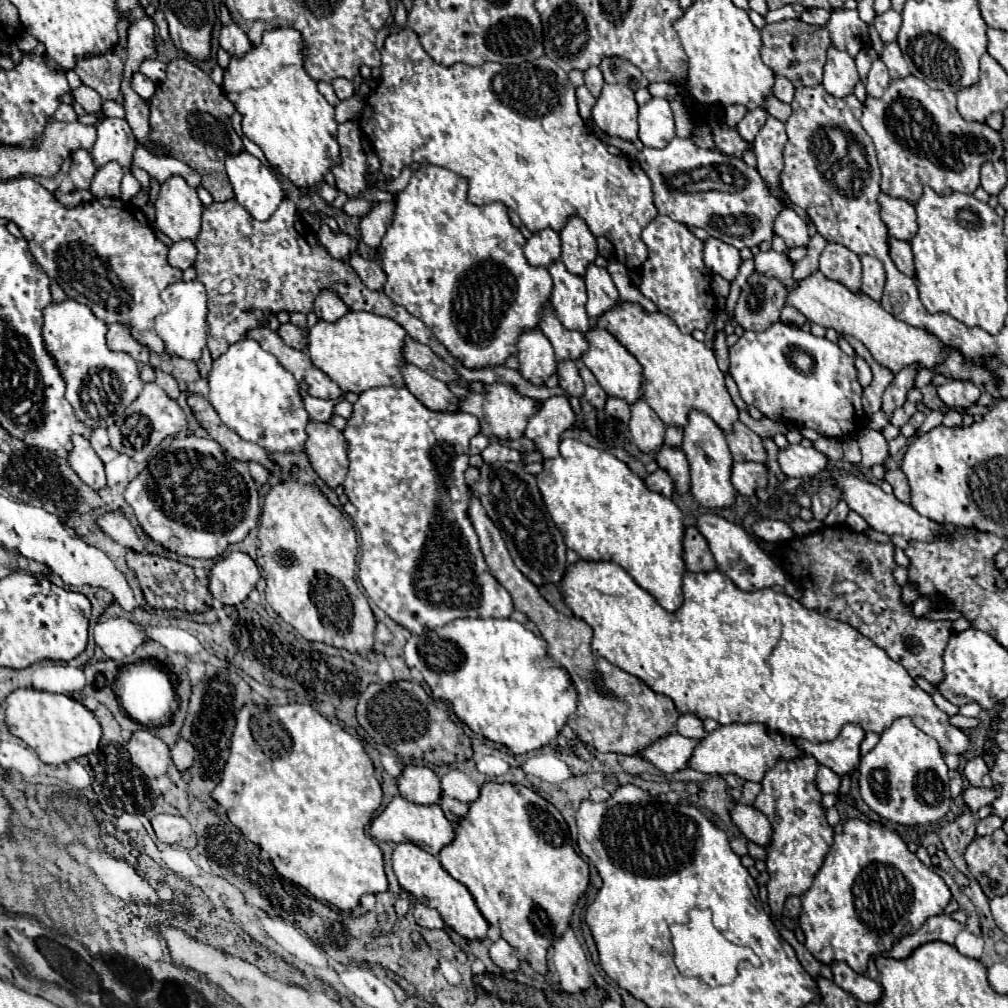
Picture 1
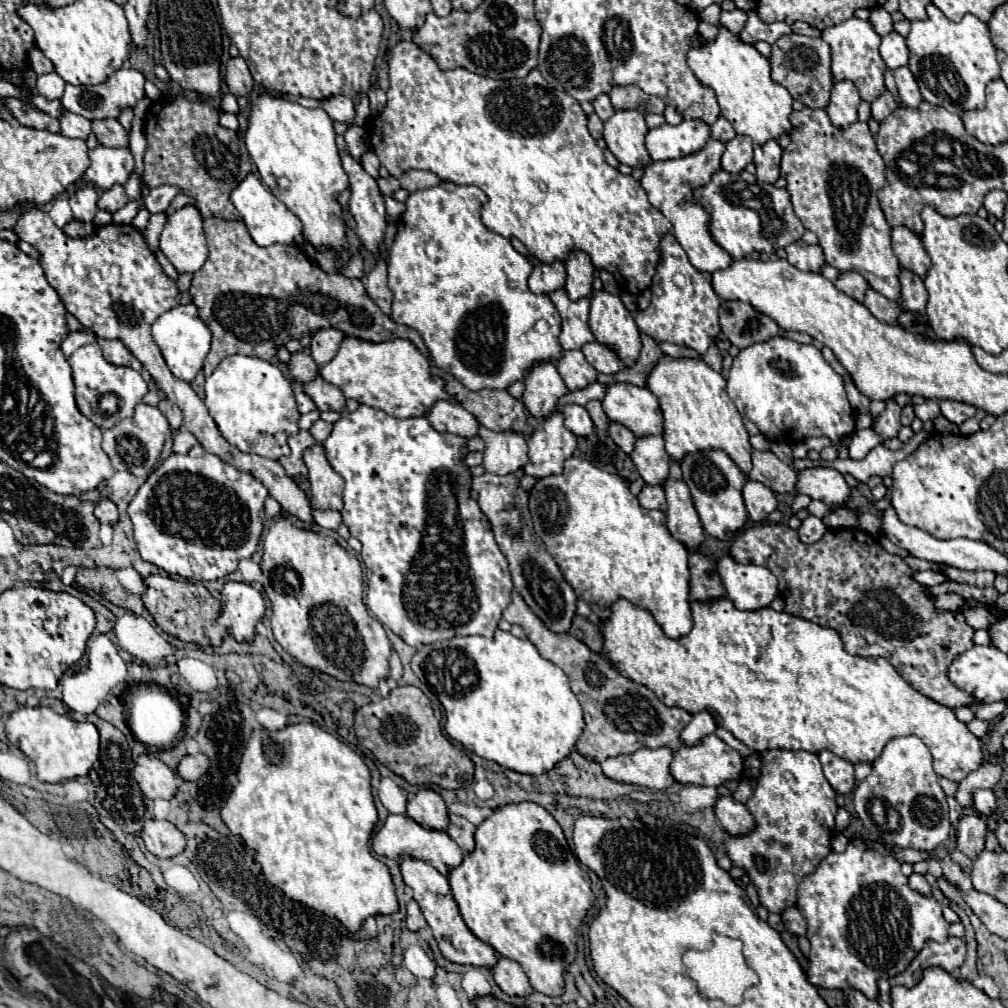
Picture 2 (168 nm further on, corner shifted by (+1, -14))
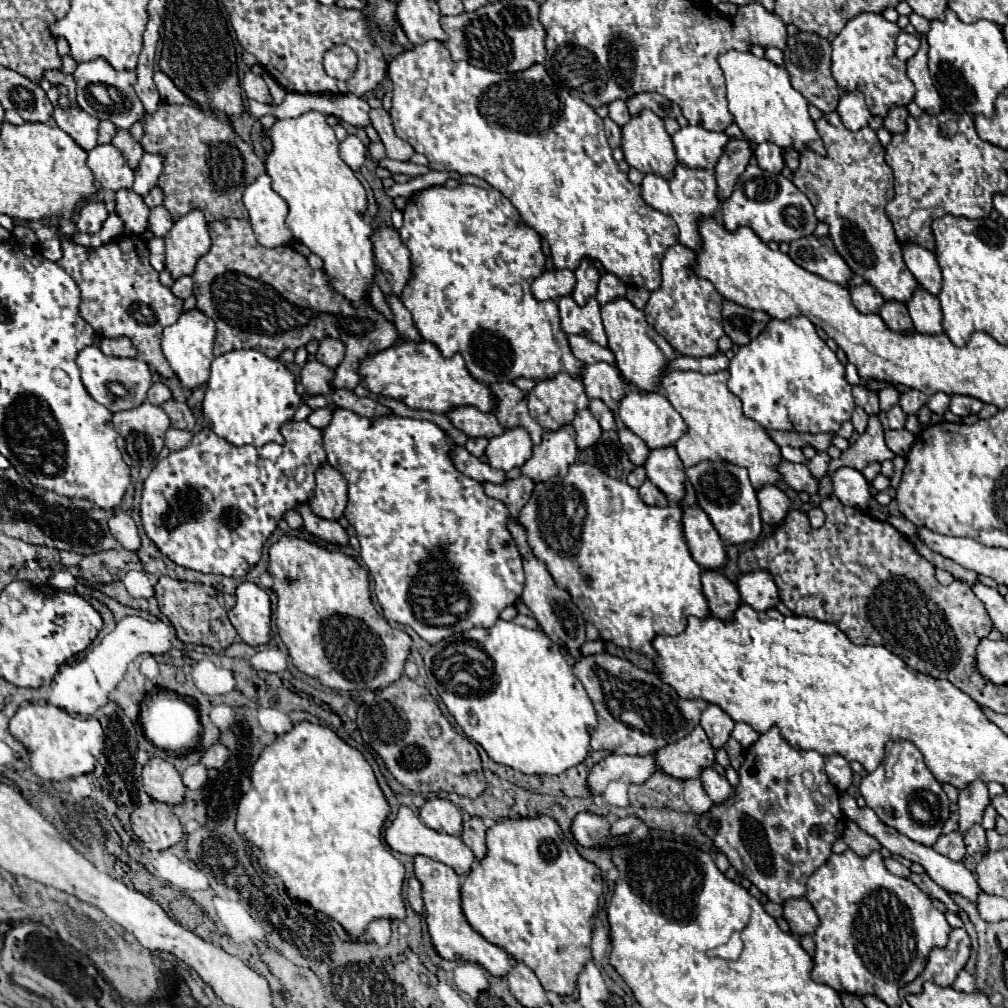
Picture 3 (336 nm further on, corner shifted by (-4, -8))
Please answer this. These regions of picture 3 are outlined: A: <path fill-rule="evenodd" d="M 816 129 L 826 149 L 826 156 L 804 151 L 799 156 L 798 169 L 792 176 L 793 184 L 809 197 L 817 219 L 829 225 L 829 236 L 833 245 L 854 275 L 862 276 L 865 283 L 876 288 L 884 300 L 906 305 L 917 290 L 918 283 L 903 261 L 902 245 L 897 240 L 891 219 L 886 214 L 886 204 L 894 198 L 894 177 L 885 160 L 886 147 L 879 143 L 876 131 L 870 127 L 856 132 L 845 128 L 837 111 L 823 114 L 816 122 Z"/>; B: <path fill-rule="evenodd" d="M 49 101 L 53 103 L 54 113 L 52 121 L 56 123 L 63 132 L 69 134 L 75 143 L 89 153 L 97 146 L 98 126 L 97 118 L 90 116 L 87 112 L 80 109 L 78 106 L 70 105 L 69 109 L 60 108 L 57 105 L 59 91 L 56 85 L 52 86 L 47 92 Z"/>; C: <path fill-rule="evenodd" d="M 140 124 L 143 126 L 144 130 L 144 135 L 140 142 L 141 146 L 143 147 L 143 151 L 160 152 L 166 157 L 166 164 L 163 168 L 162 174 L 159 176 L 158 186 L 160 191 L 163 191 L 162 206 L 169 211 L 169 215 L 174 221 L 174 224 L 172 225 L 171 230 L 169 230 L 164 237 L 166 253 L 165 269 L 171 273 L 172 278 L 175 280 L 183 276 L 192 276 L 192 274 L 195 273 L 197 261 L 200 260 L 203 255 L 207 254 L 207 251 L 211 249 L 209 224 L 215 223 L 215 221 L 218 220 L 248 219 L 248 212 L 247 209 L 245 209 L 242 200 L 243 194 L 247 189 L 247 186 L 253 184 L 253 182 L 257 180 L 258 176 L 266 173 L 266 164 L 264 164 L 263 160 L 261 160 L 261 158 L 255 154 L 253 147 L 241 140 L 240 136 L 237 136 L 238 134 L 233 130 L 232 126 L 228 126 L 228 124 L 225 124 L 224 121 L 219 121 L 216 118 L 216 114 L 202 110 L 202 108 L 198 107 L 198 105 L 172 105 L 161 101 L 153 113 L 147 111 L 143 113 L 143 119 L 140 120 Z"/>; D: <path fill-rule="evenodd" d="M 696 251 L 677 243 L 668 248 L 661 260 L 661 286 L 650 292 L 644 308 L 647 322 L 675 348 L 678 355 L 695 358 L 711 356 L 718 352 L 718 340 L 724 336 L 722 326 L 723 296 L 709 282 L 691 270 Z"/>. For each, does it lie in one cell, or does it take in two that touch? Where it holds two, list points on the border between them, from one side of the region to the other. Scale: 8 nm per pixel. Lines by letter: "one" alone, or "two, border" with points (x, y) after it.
A: one
B: one
C: two, border (174, 221), (191, 209), (197, 208), (209, 223)
D: one

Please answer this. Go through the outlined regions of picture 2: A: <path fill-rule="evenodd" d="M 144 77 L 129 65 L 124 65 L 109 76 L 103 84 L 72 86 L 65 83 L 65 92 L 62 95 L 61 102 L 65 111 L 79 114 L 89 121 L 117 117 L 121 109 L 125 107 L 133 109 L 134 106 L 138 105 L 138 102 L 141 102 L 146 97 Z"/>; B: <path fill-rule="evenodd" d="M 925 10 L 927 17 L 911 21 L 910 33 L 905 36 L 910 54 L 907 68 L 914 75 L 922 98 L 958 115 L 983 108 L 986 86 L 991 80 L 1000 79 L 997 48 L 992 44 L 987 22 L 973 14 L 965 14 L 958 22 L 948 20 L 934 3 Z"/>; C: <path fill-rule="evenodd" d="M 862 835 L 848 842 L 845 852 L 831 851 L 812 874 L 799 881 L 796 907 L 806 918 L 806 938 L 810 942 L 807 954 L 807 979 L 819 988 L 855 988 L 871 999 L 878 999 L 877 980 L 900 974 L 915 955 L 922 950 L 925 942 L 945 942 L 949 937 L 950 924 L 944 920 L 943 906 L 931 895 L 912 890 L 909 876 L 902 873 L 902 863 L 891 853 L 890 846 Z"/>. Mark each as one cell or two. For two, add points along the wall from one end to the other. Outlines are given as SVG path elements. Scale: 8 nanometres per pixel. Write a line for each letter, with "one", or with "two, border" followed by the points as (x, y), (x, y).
A: one
B: one
C: one

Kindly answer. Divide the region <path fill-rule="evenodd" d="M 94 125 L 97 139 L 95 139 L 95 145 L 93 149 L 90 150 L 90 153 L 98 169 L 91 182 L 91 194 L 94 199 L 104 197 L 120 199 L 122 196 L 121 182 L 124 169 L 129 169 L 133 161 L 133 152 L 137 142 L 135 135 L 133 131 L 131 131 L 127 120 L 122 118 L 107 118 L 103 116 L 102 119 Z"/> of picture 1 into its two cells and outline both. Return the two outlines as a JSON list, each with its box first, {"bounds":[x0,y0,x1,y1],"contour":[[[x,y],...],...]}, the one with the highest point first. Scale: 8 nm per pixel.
[{"bounds":[90,117,136,169],"contour":[[[102,117],[96,122],[97,139],[90,150],[97,167],[117,162],[123,169],[129,169],[133,161],[136,138],[127,120]]]},{"bounds":[90,162,124,199],"contour":[[[108,162],[98,167],[90,187],[94,199],[104,197],[120,199],[123,175],[124,169],[117,162]]]}]

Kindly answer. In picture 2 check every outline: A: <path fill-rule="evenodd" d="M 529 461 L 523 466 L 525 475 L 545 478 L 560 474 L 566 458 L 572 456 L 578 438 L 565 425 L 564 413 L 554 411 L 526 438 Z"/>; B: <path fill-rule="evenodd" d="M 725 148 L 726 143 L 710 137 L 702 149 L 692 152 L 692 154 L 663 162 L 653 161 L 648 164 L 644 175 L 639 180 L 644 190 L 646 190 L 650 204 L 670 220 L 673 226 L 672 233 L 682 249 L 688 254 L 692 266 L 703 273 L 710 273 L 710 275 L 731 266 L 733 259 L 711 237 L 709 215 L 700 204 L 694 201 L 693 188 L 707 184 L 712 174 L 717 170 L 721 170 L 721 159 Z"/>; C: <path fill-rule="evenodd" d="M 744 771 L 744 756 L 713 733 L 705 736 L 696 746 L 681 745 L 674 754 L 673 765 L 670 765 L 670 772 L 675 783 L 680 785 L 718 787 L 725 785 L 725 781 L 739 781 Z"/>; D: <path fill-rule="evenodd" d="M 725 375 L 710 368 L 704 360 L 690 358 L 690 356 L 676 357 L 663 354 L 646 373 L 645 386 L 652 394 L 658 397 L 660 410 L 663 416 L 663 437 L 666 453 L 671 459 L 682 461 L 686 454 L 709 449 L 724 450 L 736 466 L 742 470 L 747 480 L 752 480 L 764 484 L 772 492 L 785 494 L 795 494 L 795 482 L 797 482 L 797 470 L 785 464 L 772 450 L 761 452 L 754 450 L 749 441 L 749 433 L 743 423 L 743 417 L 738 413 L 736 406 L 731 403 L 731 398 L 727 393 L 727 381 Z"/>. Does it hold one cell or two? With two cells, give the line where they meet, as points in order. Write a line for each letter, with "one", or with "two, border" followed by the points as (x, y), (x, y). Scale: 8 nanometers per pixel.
A: one
B: one
C: one
D: two, border (753, 449), (750, 452), (751, 467), (745, 474)

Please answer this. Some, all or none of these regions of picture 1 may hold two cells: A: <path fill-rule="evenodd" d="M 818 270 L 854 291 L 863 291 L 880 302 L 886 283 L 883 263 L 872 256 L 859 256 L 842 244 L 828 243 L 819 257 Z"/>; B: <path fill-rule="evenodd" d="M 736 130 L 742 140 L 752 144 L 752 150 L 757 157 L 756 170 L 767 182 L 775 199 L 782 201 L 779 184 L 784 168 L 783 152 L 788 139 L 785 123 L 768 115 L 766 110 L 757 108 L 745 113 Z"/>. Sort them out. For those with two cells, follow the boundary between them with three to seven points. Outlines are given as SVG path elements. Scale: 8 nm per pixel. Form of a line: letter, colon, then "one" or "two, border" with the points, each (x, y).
A: two, border (860, 256), (861, 273), (860, 290)
B: two, border (767, 114), (759, 129), (752, 144)

